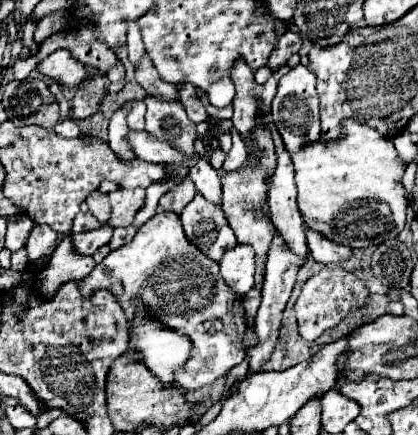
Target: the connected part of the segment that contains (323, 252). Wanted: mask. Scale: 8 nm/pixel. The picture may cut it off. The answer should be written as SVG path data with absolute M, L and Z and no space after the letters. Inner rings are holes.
M306 230L306 238L308 238L310 254L320 264L338 264L338 262L344 262L352 256L352 248L342 246L342 244L334 244L332 240L320 236L314 230Z

